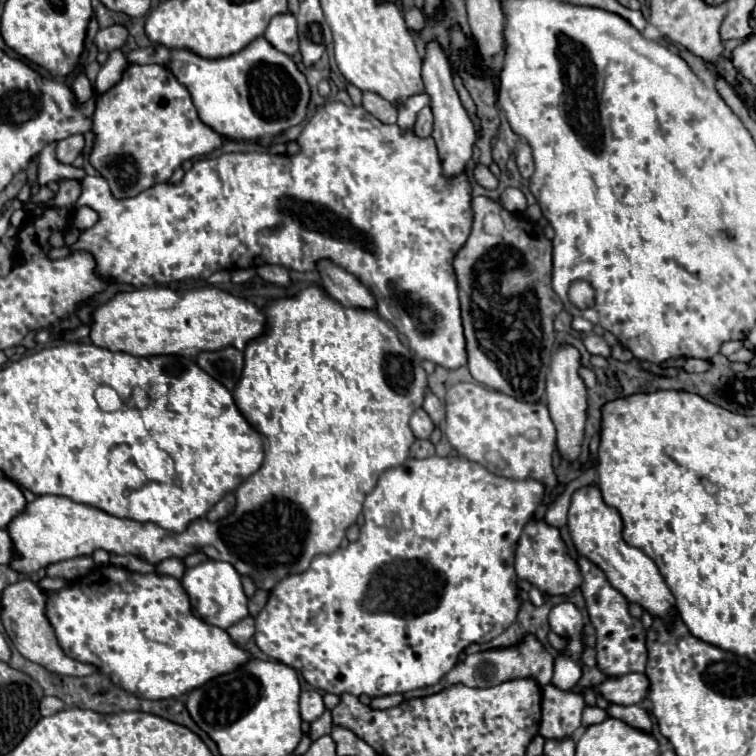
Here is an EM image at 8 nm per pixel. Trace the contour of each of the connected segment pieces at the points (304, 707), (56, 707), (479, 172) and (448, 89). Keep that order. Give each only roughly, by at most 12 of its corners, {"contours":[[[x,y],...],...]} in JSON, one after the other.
{"contours":[[[302,692],[302,720],[314,722],[324,708],[320,692]],[[44,696],[40,714],[50,716],[64,708],[64,702],[54,696]],[[482,164],[474,168],[478,184],[494,190],[498,186],[496,178]],[[426,44],[422,80],[444,174],[466,168],[476,132],[448,58]]]}

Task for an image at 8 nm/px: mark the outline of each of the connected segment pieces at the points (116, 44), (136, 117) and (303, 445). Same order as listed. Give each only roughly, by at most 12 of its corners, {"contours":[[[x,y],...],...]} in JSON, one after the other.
{"contours":[[[124,26],[100,28],[96,46],[110,54],[126,42]],[[168,68],[98,96],[88,162],[116,198],[226,140]],[[274,300],[234,400],[264,462],[184,532],[36,496],[20,574],[204,552],[258,588],[408,458],[426,372],[376,310]]]}

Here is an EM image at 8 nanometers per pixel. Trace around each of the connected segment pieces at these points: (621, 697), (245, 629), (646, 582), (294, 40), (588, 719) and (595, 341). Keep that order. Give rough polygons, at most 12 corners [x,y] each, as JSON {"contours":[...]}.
{"contours":[[[638,672],[606,678],[598,692],[614,704],[638,704],[650,682]],[[254,618],[230,626],[226,632],[236,646],[244,648],[254,636]],[[598,486],[572,494],[576,552],[652,616],[674,596],[656,564],[624,542],[618,510]],[[290,12],[270,20],[264,38],[280,52],[298,52],[296,16]],[[586,706],[582,726],[592,726],[608,718],[606,710]],[[590,334],[584,346],[590,354],[608,358],[610,346],[602,336]]]}

